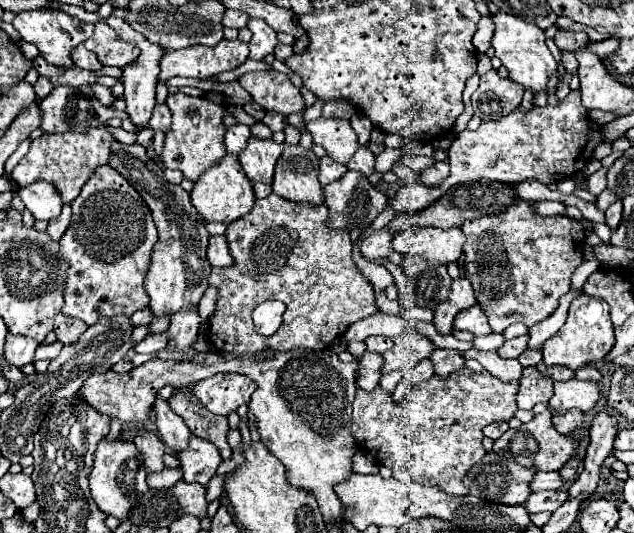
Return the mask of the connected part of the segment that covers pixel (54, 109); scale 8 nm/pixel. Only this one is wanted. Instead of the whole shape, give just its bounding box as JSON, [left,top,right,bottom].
[40,85,122,133]

